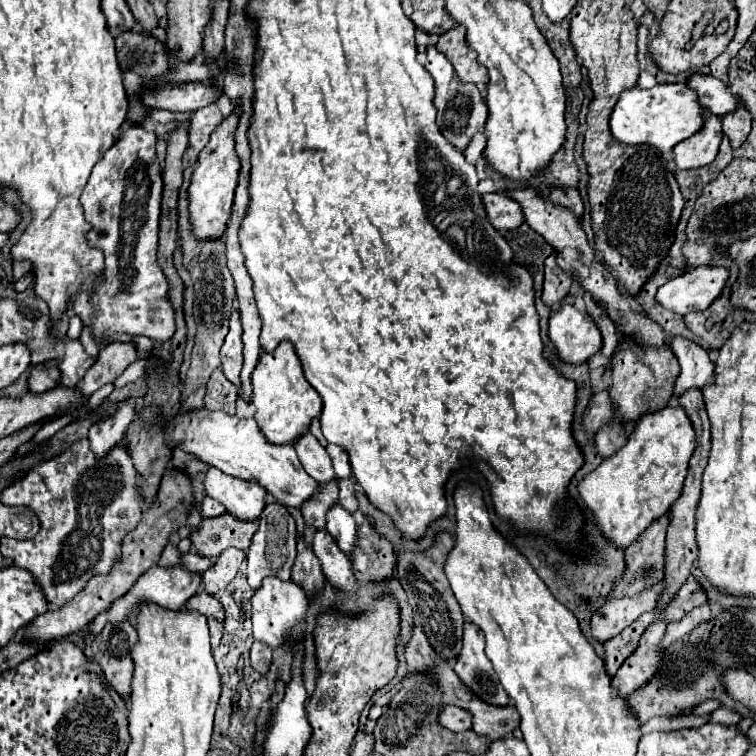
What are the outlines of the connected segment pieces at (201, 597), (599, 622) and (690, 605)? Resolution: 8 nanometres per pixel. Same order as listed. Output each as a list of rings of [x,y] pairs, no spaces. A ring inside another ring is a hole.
[[[196,593],[188,603],[186,607],[190,611],[200,611],[204,617],[214,617],[216,621],[224,621],[224,609],[222,605],[208,593]]]
[[[660,583],[654,585],[652,589],[646,589],[638,597],[622,597],[622,599],[612,599],[604,603],[590,621],[590,631],[592,637],[598,643],[608,641],[610,637],[616,637],[624,627],[628,627],[632,621],[636,621],[644,611],[652,611],[660,593]]]
[[[688,577],[686,585],[682,585],[682,589],[676,593],[672,603],[668,605],[664,617],[666,621],[680,621],[688,611],[692,611],[702,603],[706,603],[706,593],[702,591],[702,587],[696,583],[694,577]]]

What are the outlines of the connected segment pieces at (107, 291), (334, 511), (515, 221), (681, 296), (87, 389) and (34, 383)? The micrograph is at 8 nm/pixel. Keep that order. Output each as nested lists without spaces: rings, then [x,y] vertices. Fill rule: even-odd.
[[[130,125],[122,129],[116,145],[108,149],[92,169],[88,185],[82,191],[80,203],[84,207],[86,221],[92,223],[92,231],[88,231],[88,241],[94,247],[100,247],[106,255],[106,279],[96,285],[94,297],[86,293],[74,297],[74,311],[82,319],[84,327],[92,331],[98,347],[106,343],[106,337],[124,334],[146,336],[162,343],[170,339],[176,331],[174,327],[174,309],[168,301],[168,283],[162,269],[156,263],[156,247],[158,247],[158,217],[160,217],[160,201],[162,201],[162,167],[156,155],[156,133],[146,131],[142,125]]]
[[[334,505],[326,513],[326,521],[328,521],[326,531],[334,537],[336,545],[342,549],[342,553],[346,553],[348,557],[352,557],[352,553],[354,553],[354,541],[356,541],[356,533],[358,533],[354,517],[346,509],[342,509],[340,505]]]
[[[488,193],[482,195],[482,203],[488,215],[488,221],[492,223],[494,229],[498,231],[508,231],[508,229],[516,229],[522,223],[522,207],[500,193]]]
[[[696,267],[672,277],[656,293],[656,301],[678,315],[706,309],[722,291],[728,279],[724,267]]]
[[[116,341],[104,347],[96,359],[96,363],[86,371],[86,375],[78,381],[74,389],[82,393],[82,397],[90,397],[96,389],[114,383],[116,377],[124,373],[124,369],[138,359],[138,349],[130,341]]]
[[[38,365],[30,379],[30,391],[36,391],[36,393],[44,393],[46,389],[52,389],[52,387],[58,387],[60,385],[60,371],[58,369],[44,369],[42,365]]]

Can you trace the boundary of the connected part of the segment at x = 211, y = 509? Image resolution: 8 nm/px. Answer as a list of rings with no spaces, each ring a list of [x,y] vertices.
[[[210,497],[204,499],[204,503],[200,507],[200,515],[202,517],[218,517],[222,513],[226,513],[226,509],[222,509],[222,503],[218,503],[218,501],[210,499]]]

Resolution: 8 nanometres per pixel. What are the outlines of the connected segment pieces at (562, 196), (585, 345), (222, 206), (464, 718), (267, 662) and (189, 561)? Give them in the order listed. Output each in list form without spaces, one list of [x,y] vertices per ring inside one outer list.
[[[552,189],[550,193],[550,201],[554,205],[560,205],[568,211],[572,211],[576,215],[578,221],[582,221],[582,215],[584,215],[584,203],[582,203],[582,197],[576,189]]]
[[[562,305],[550,319],[548,337],[556,349],[556,357],[568,365],[582,365],[602,347],[602,335],[588,313],[578,311],[574,305]]]
[[[238,109],[232,111],[230,117],[226,117],[220,127],[212,133],[210,143],[200,151],[198,167],[192,173],[192,183],[188,187],[188,201],[190,201],[190,225],[192,233],[198,237],[198,241],[216,241],[224,235],[230,207],[234,201],[234,189],[238,185],[238,169],[240,159],[234,151],[234,131],[238,125]]]
[[[446,705],[440,713],[440,725],[462,733],[472,729],[472,717],[470,713],[466,713],[466,709],[458,709],[456,705]]]
[[[254,641],[252,651],[250,651],[250,659],[252,659],[254,669],[256,669],[258,673],[266,675],[268,669],[270,669],[270,665],[272,665],[272,651],[270,651],[266,645]]]
[[[196,553],[180,555],[180,565],[184,565],[186,569],[190,569],[190,571],[194,571],[194,573],[200,573],[202,569],[208,569],[210,563],[212,563],[210,559],[204,559],[204,557],[196,555]]]

